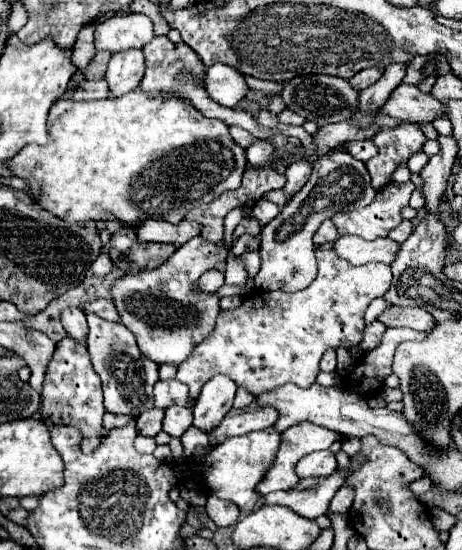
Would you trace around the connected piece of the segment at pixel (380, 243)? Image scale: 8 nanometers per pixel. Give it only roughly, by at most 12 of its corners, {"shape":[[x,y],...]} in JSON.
{"shape":[[340,236],[334,252],[354,266],[392,264],[400,244]]}

